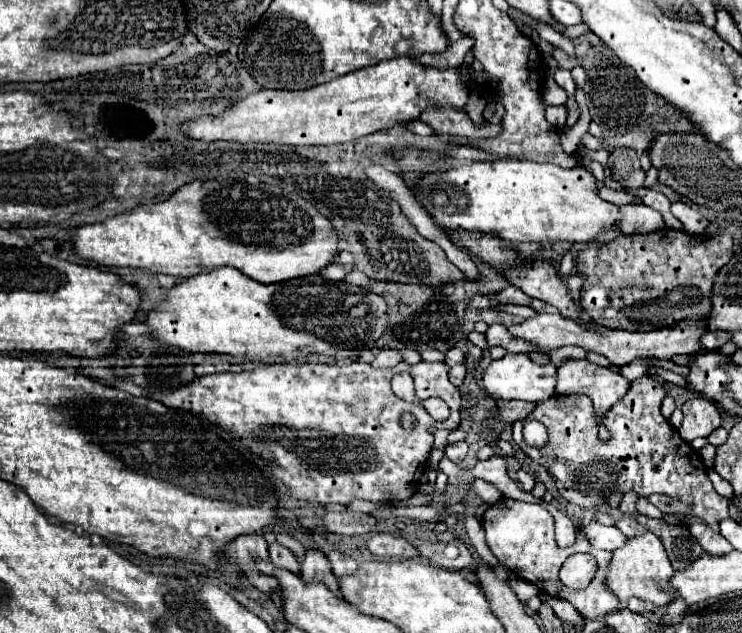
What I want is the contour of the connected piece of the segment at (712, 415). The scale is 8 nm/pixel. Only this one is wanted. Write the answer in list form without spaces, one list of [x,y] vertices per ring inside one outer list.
[[[692,398],[682,406],[684,420],[682,426],[678,428],[680,436],[686,442],[692,442],[694,438],[706,438],[710,436],[716,428],[720,428],[720,412],[714,406],[714,402],[708,402],[706,398]]]

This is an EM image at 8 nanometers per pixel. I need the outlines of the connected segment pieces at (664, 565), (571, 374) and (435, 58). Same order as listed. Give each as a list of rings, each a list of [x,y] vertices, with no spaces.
[[[648,532],[644,536],[630,538],[630,542],[626,542],[626,546],[614,550],[614,558],[612,558],[610,568],[608,568],[606,584],[618,596],[622,606],[632,596],[636,596],[640,600],[646,600],[646,602],[652,602],[656,606],[666,606],[676,598],[676,594],[670,586],[672,576],[674,576],[674,568],[668,560],[668,554],[664,550],[660,538],[654,536],[652,532]]]
[[[564,360],[558,364],[558,394],[586,394],[592,398],[596,412],[602,416],[630,388],[630,382],[610,368],[588,360]]]
[[[462,36],[460,40],[452,42],[446,52],[442,54],[422,54],[416,58],[418,64],[432,66],[432,68],[452,68],[452,66],[462,66],[464,56],[468,50],[474,46],[474,40],[470,36]]]

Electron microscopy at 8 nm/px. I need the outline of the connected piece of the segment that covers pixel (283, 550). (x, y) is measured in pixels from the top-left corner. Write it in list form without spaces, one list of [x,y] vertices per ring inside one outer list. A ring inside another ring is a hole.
[[[270,544],[270,560],[274,562],[274,566],[278,568],[286,568],[294,574],[300,576],[300,564],[296,560],[296,556],[286,548],[286,546],[280,546],[280,544]]]

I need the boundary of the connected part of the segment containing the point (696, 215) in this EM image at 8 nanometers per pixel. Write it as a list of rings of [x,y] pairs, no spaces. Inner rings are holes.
[[[672,200],[672,214],[684,224],[684,230],[688,234],[702,234],[708,228],[708,220],[694,208],[690,208],[686,202],[682,200]]]

